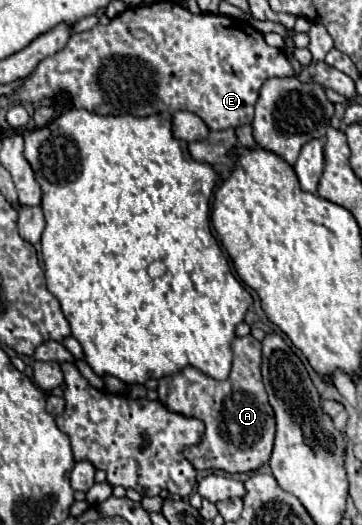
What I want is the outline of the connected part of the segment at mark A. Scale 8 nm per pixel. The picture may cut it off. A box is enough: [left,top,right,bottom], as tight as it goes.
[157,334,275,474]

